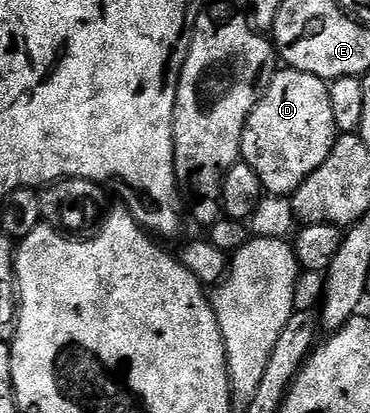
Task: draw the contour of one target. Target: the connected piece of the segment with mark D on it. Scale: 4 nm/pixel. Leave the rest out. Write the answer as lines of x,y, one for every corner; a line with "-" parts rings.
281,68
267,86
268,82
245,123
240,157
261,177
261,185
270,195
289,196
311,172
321,168
338,145
339,114
330,83
319,76

